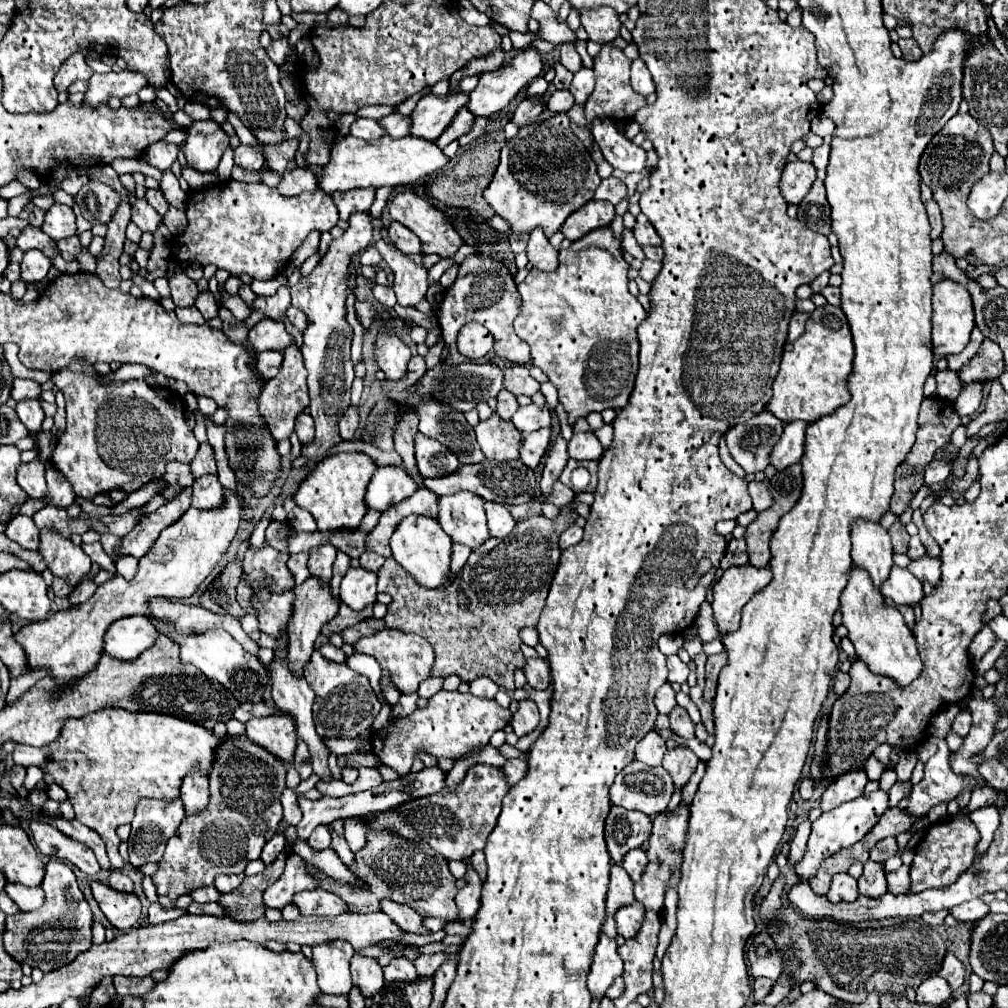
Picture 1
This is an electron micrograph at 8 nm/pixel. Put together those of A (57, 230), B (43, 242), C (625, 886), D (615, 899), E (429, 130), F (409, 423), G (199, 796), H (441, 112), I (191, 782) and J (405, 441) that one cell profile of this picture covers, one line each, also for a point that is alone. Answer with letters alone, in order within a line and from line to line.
A
B
C D
E H
F J
G I

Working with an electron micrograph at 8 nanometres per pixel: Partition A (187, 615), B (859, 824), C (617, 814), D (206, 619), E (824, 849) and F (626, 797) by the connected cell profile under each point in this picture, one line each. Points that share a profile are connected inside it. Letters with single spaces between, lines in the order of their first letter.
A D
B E
C
F

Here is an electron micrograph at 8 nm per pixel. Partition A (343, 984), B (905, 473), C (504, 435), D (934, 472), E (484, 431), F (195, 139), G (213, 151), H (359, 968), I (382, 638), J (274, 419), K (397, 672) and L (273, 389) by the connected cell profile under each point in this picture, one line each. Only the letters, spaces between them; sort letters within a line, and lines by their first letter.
A
B
C E
D
F G
H
I K
J L

